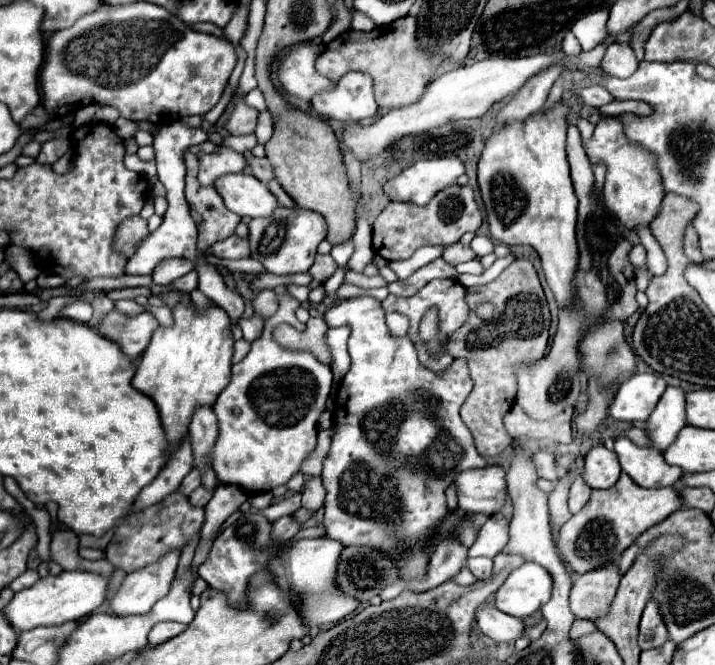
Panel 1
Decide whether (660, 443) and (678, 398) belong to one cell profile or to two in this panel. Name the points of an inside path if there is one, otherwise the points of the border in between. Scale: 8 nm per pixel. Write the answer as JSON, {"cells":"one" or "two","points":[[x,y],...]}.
{"cells":"one","points":[[669,420]]}

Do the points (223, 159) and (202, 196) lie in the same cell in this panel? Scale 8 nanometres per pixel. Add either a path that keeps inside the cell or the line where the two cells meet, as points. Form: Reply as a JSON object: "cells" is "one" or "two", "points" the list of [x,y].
{"cells":"two","points":[[196,154],[199,162],[198,180],[204,186],[213,186]]}

